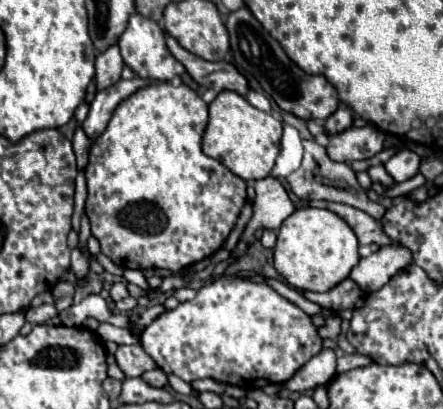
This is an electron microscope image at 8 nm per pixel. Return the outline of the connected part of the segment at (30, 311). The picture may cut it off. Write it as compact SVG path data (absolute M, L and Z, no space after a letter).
M48 303L38 305L38 307L28 307L28 309L24 311L26 321L32 323L32 325L36 325L36 323L46 323L46 321L52 319L54 315L58 315L58 309L56 309L54 305L48 305Z

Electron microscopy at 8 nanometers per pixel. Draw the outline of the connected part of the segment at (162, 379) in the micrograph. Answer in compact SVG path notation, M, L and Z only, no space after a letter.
M152 369L142 375L142 379L152 387L168 387L168 375L162 369Z

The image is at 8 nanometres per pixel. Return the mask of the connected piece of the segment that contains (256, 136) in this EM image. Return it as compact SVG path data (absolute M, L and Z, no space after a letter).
M222 91L210 103L210 121L204 131L204 153L212 159L218 159L234 175L256 181L270 175L274 161L280 153L282 121L270 113L264 113L252 107L240 93Z

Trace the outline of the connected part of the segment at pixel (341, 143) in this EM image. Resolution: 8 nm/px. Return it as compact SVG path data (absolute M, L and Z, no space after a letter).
M366 125L362 129L350 127L342 133L328 133L328 157L332 161L348 161L348 159L370 159L376 155L386 141L386 133Z

